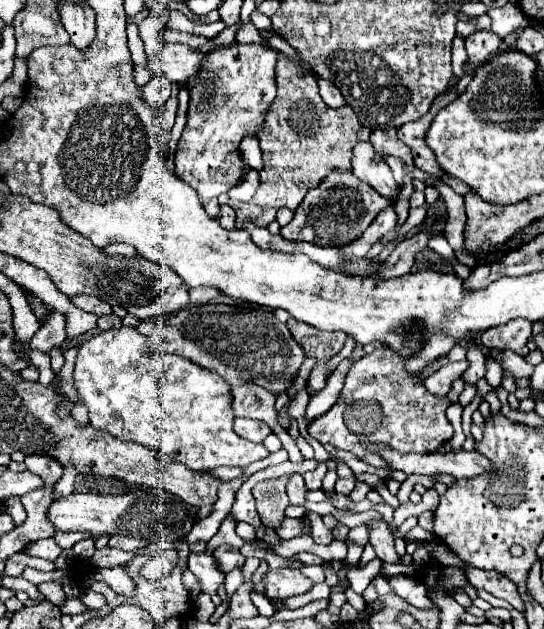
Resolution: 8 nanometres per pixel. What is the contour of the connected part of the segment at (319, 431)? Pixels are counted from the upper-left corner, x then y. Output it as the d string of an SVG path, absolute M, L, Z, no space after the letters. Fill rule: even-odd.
M424 323L398 327L396 331L406 337L404 349L388 351L388 347L380 347L356 361L346 377L336 405L308 425L310 437L322 445L330 443L338 449L346 449L356 457L364 457L368 453L366 445L370 443L386 445L400 453L426 453L436 451L440 445L452 439L454 427L446 417L450 401L446 397L430 395L405 366L411 357L417 356L424 348Z

